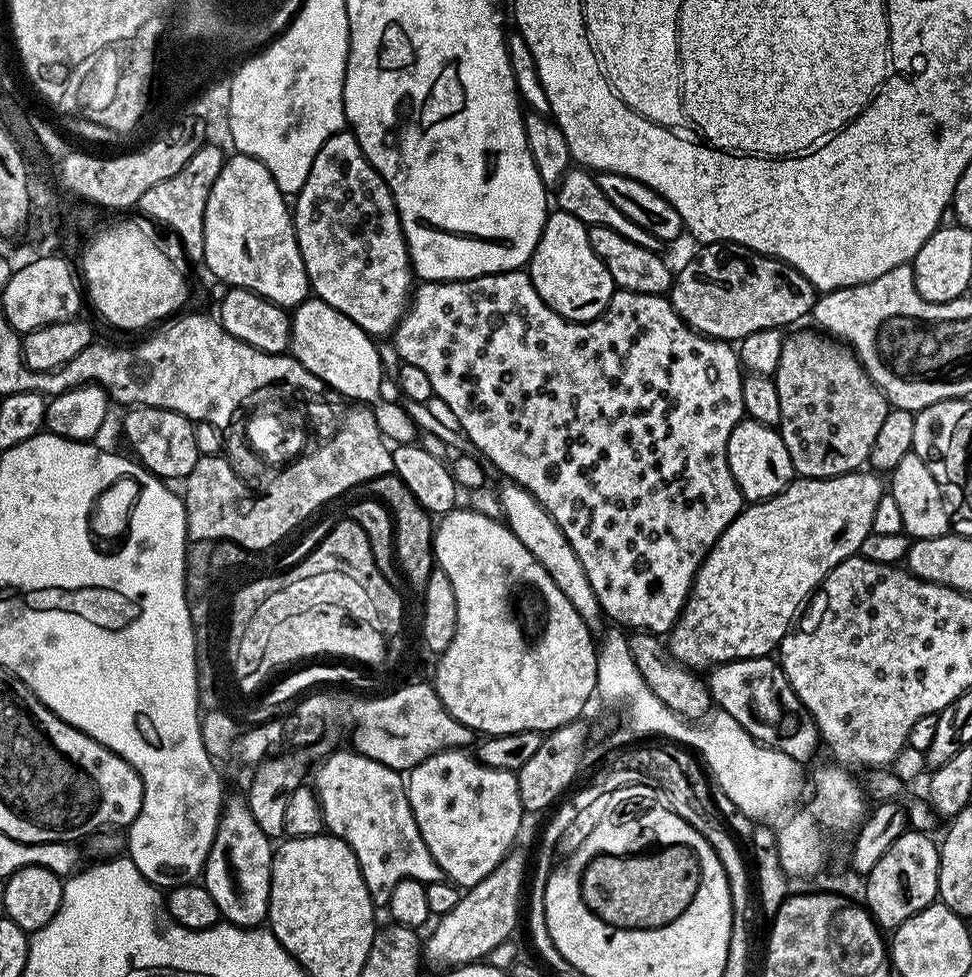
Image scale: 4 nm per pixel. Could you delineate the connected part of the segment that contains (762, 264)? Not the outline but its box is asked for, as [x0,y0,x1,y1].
[670,244,818,342]

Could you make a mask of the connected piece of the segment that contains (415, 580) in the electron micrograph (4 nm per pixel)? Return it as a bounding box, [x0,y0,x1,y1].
[366,474,436,594]

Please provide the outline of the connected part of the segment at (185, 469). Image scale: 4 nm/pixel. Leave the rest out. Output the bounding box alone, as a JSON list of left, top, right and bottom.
[124,406,201,482]

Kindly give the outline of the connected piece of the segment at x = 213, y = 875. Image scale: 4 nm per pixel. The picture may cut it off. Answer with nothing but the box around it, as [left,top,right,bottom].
[202,797,273,928]

